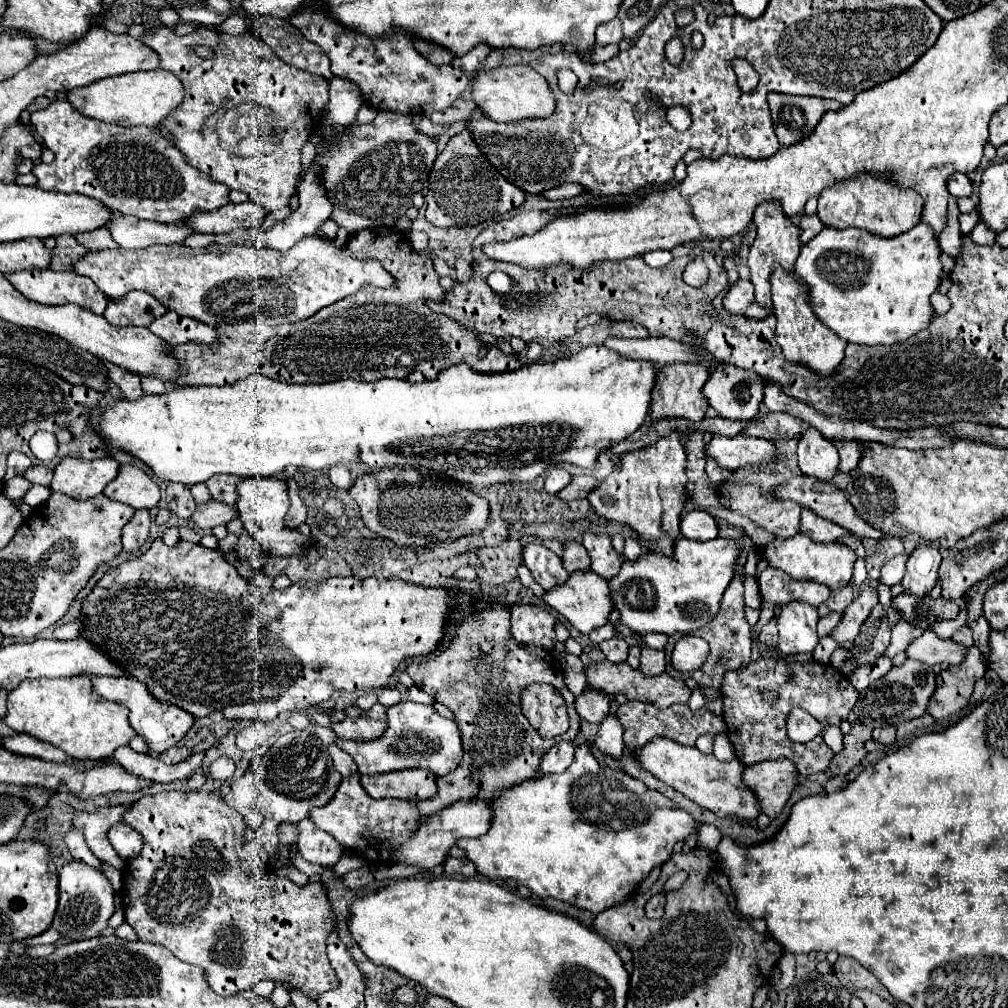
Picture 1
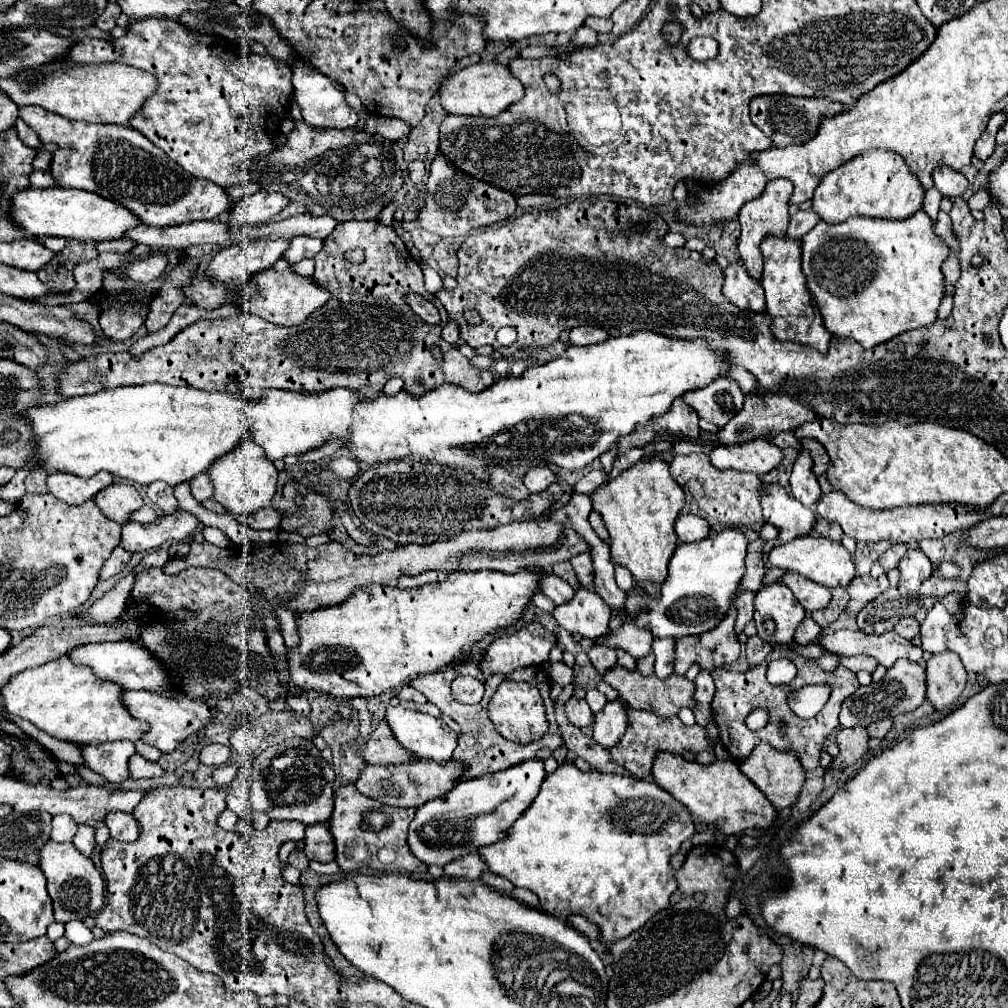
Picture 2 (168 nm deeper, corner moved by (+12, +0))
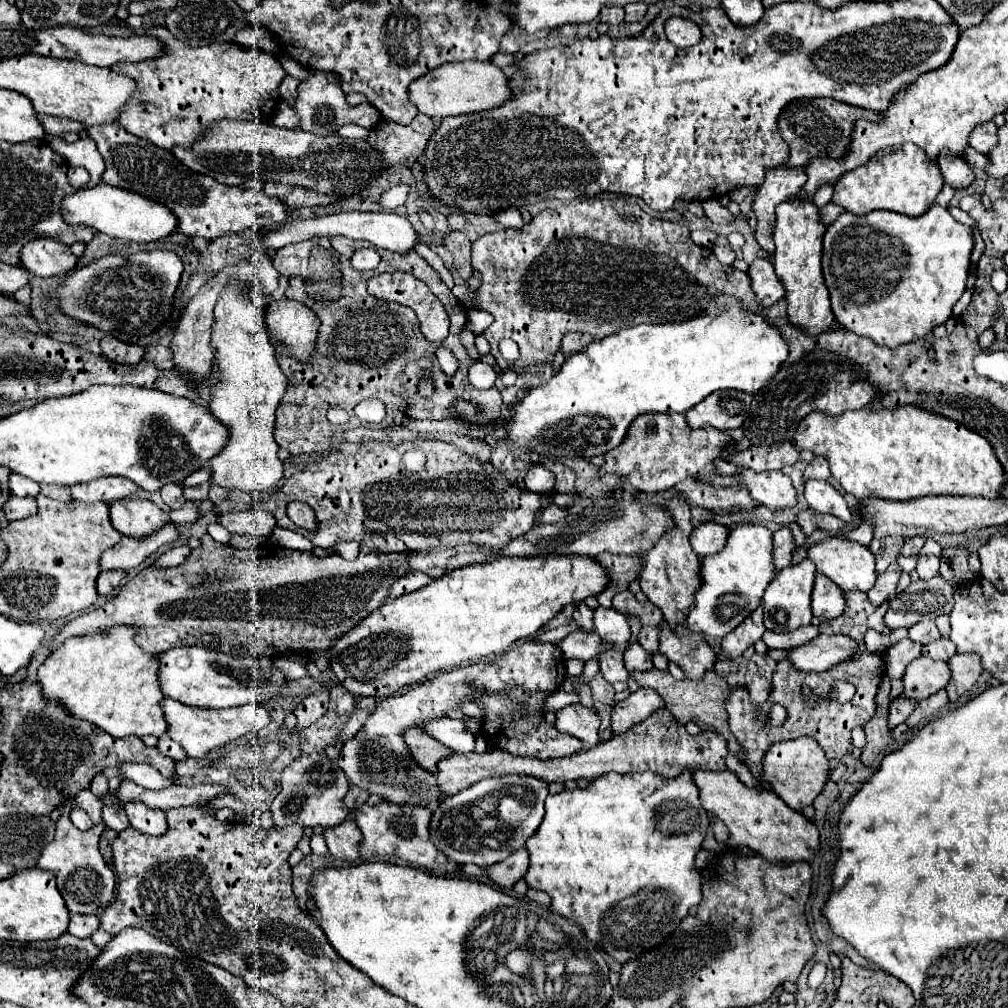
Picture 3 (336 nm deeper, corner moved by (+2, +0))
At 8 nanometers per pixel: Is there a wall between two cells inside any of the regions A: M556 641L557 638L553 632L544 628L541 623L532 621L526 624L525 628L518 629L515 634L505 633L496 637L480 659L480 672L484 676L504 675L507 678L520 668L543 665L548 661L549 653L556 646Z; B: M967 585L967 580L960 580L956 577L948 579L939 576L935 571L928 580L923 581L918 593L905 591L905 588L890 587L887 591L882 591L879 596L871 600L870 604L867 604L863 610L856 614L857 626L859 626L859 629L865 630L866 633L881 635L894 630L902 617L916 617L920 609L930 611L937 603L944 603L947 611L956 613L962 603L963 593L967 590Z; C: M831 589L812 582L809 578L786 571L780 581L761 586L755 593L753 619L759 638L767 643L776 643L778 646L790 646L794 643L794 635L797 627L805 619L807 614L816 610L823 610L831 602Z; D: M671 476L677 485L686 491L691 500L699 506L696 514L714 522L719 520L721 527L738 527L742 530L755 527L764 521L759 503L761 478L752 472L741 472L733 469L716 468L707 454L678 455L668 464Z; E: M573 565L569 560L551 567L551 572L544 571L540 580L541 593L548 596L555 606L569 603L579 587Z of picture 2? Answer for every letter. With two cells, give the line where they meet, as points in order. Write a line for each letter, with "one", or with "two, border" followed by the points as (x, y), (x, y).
A: one
B: two, border (918, 593), (921, 592), (935, 597), (941, 597), (956, 590), (962, 593)
C: two, border (779, 581), (790, 590), (807, 613)
D: one
E: two, border (551, 572), (564, 579), (574, 591)

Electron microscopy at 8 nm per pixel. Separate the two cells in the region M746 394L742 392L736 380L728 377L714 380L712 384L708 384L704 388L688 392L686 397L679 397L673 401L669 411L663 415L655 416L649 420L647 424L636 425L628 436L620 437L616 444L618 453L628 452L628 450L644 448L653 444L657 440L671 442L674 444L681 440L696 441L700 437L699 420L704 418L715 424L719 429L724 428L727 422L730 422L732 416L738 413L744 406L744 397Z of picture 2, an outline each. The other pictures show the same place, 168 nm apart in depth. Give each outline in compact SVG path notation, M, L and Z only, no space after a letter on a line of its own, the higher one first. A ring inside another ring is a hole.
M726 377L714 380L704 388L688 392L683 397L683 402L696 412L697 417L704 418L721 429L744 406L745 395L736 380Z
M683 397L673 401L669 411L655 416L647 424L636 425L628 436L620 437L616 444L618 453L644 448L657 440L674 444L681 440L696 441L700 437L700 418L683 402Z

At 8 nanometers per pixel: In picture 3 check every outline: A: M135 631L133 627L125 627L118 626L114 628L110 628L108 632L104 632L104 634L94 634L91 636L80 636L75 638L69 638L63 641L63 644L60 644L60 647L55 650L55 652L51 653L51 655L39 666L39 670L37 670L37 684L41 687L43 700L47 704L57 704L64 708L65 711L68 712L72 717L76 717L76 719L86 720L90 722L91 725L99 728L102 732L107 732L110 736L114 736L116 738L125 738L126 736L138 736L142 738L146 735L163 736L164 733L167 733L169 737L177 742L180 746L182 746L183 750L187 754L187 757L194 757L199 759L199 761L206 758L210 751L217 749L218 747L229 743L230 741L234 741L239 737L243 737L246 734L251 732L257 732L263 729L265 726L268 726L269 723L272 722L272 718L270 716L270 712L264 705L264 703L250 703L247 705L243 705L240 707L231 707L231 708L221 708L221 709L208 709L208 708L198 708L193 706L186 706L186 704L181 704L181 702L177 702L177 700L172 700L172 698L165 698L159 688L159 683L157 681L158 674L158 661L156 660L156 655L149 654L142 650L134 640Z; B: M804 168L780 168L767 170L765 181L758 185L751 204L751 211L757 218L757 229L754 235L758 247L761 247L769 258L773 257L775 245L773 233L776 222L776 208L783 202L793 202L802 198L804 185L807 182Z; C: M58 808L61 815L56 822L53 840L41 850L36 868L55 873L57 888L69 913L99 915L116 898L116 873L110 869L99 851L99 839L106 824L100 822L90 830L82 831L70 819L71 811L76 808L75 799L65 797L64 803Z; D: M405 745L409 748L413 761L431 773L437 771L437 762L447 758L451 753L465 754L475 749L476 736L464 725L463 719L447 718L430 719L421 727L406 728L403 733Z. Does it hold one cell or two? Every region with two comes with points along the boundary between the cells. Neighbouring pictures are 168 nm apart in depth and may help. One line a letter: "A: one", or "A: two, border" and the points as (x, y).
A: two, border (164, 697), (159, 702), (159, 707), (166, 722), (166, 732)
B: one
C: one
D: two, border (419, 728), (443, 743), (452, 752)

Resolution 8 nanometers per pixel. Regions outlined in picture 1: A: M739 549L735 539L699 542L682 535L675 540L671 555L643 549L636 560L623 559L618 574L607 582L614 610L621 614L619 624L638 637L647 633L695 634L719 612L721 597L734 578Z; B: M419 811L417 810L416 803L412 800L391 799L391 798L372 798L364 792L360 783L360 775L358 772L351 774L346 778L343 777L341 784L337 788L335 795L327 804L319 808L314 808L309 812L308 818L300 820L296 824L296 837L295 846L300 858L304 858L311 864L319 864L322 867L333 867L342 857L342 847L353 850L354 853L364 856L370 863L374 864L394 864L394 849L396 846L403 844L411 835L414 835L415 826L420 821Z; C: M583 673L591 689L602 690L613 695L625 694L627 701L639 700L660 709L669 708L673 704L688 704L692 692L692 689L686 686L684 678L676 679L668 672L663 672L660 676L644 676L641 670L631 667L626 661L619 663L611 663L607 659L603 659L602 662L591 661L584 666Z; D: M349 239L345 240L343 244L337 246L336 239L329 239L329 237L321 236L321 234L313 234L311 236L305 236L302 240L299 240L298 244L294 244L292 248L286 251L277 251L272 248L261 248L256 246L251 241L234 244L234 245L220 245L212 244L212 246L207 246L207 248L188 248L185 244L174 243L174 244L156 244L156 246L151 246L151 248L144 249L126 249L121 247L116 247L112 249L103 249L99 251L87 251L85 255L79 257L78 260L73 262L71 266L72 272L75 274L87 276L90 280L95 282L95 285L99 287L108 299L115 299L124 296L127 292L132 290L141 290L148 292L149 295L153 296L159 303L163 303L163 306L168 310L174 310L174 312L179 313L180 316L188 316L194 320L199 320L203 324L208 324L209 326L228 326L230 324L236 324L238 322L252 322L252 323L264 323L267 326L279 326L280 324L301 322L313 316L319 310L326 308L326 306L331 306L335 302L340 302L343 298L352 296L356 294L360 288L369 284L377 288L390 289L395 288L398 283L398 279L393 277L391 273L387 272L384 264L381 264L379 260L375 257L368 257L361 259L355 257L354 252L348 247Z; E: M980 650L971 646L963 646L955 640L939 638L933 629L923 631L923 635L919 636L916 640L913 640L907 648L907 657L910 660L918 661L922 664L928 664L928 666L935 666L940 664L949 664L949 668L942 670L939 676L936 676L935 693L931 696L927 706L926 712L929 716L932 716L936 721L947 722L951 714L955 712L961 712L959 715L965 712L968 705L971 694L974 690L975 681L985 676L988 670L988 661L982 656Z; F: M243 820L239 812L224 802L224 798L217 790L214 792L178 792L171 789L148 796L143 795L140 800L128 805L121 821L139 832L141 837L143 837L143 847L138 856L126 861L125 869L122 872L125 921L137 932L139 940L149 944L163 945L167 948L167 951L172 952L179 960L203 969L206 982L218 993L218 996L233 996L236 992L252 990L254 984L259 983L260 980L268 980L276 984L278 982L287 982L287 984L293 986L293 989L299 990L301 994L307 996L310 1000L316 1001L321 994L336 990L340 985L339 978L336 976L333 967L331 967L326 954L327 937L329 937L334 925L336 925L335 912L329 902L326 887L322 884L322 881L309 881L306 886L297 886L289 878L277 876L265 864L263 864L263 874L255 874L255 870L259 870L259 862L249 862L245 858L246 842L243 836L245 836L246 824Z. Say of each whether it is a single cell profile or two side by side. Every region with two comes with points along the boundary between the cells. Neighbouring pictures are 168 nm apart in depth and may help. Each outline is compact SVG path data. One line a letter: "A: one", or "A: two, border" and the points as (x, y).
A: one
B: two, border (307, 818), (317, 827), (326, 831), (342, 846)
C: one
D: one
E: two, border (970, 648), (962, 662), (957, 666), (949, 667)
F: one

